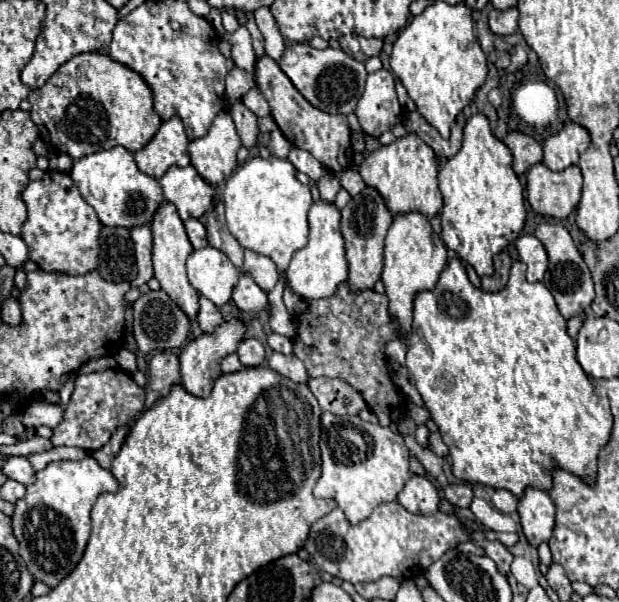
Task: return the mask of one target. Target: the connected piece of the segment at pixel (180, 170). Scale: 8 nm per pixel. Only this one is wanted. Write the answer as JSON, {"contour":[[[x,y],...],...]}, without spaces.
{"contour":[[[172,167],[160,179],[160,187],[164,191],[164,199],[174,203],[180,219],[186,221],[188,217],[200,219],[210,207],[214,199],[214,189],[198,175],[198,171],[188,167]]]}

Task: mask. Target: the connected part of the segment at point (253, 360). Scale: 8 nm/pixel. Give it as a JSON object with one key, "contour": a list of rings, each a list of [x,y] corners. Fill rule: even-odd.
{"contour":[[[244,339],[238,347],[238,357],[244,367],[256,367],[264,363],[264,345],[258,339]]]}

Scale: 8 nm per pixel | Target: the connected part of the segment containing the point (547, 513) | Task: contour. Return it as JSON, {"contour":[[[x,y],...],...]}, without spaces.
{"contour":[[[526,487],[524,495],[518,499],[518,515],[522,531],[532,545],[540,545],[552,537],[554,529],[554,503],[546,491],[536,487]]]}

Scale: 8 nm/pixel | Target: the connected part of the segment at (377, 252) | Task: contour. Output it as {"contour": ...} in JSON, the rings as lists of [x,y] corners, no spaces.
{"contour":[[[364,187],[358,195],[350,199],[350,203],[342,209],[342,235],[346,241],[346,259],[350,269],[350,285],[354,291],[372,289],[382,273],[382,253],[384,253],[384,237],[392,225],[392,213],[386,207],[386,201],[374,187]]]}

